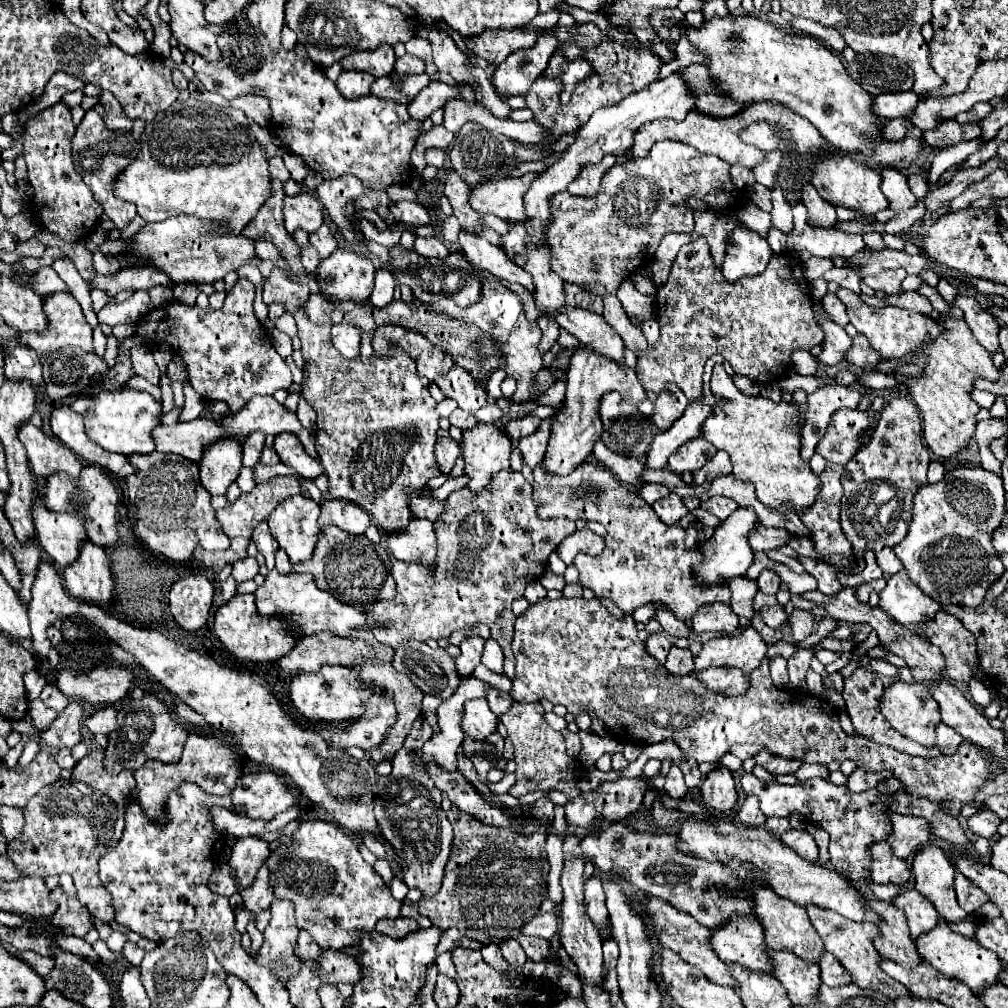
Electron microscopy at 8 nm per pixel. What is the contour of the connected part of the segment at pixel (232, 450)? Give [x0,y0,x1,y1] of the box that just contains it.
[198,438,242,496]

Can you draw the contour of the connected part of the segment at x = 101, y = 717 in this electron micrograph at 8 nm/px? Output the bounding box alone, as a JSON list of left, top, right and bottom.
[84,706,118,734]

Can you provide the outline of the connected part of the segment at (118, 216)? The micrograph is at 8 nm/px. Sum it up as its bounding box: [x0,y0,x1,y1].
[72,110,140,230]

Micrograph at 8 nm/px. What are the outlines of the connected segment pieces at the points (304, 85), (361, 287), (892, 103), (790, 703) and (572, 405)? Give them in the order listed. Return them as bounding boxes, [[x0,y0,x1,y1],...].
[[184,16,422,190],[316,248,376,300],[872,92,918,118],[510,598,1002,816],[540,348,646,476]]

